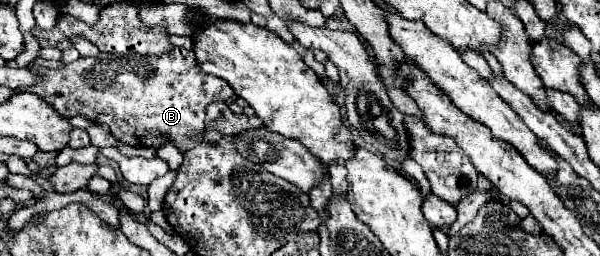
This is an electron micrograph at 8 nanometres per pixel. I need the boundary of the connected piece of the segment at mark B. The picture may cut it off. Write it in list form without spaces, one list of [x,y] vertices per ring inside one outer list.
[[[172,47],[170,53],[162,53],[162,55],[100,53],[98,57],[78,59],[74,63],[68,63],[64,69],[58,69],[58,71],[36,69],[36,67],[28,67],[28,69],[42,75],[42,83],[30,87],[28,91],[42,97],[64,119],[82,115],[92,123],[108,125],[110,133],[126,145],[142,145],[140,137],[144,135],[142,147],[160,147],[162,141],[172,141],[182,153],[194,149],[200,143],[200,139],[194,139],[194,135],[202,135],[206,107],[216,101],[226,101],[234,95],[232,87],[226,81],[212,75],[202,75],[194,53],[184,47]]]

